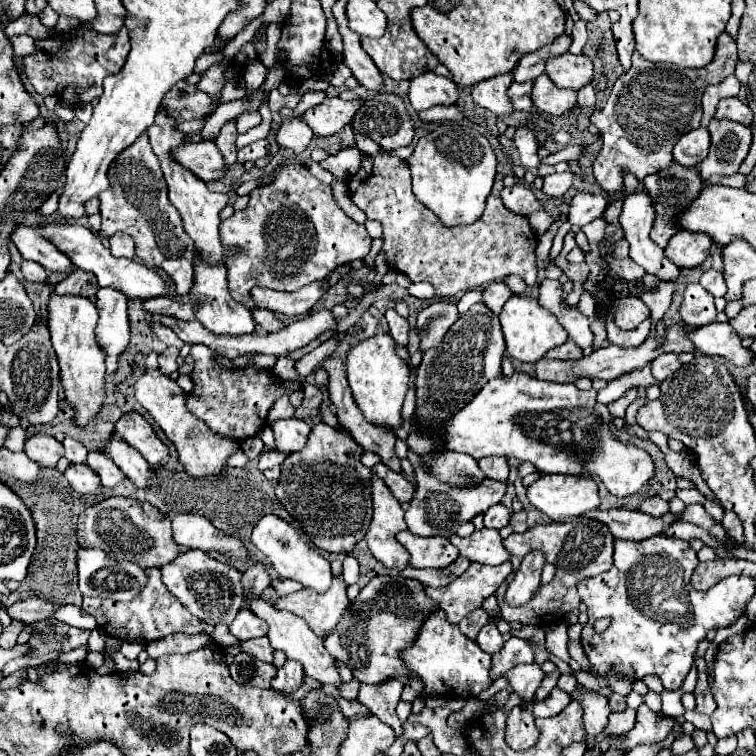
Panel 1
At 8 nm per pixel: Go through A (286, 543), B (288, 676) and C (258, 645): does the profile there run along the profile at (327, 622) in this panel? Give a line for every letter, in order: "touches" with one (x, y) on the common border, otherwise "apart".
A: touches (317, 591)
B: apart
C: apart

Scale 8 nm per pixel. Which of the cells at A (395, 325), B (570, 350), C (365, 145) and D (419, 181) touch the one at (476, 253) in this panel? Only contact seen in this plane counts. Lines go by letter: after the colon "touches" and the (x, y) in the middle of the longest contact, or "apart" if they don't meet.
A: apart
B: apart
C: touches (373, 152)
D: touches (431, 210)

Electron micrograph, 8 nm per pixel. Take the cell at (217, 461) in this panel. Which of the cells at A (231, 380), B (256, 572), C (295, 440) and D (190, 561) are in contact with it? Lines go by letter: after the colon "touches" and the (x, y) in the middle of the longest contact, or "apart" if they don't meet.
A: touches (207, 424)
B: apart
C: apart
D: apart

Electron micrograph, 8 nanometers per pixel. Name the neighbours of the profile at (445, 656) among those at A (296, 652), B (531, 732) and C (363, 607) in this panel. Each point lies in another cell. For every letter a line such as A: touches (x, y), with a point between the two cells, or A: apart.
A: apart
B: apart
C: touches (414, 641)

